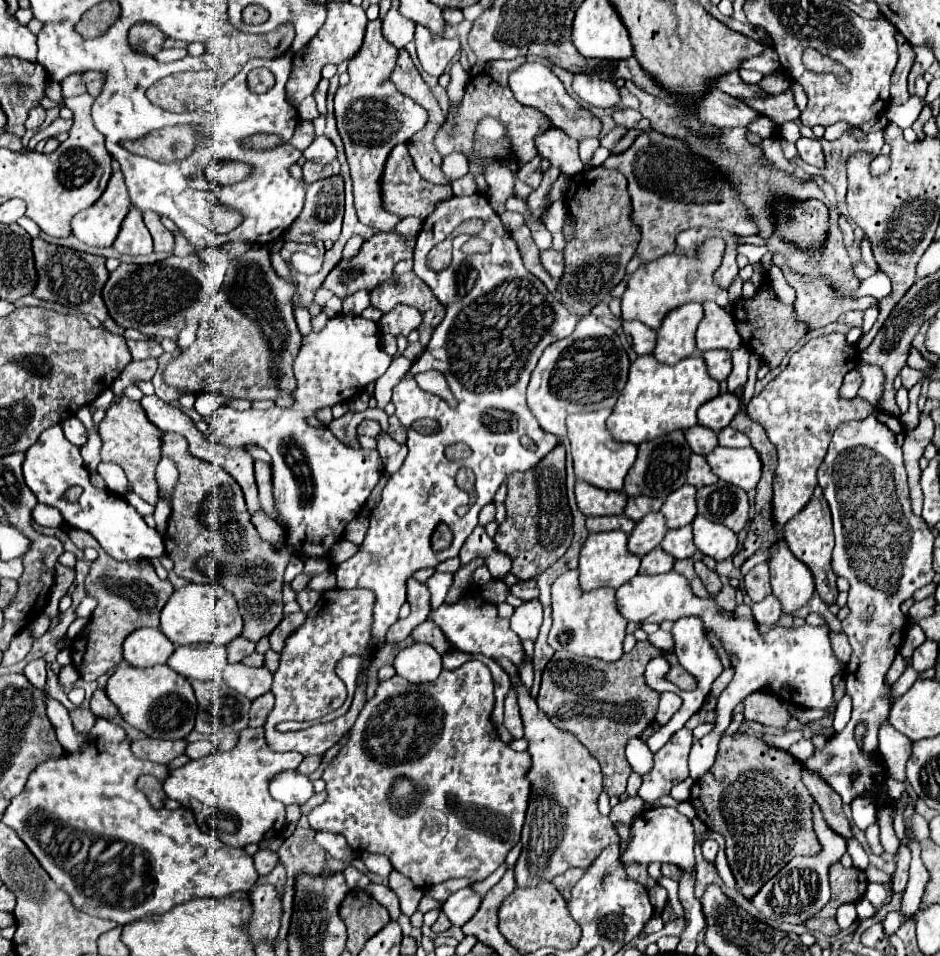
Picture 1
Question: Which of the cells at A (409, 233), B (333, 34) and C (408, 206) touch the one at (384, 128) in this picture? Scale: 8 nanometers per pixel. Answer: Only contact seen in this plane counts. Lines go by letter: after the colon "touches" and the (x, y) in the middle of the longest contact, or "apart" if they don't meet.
A: touches (395, 225)
B: touches (363, 42)
C: touches (379, 183)

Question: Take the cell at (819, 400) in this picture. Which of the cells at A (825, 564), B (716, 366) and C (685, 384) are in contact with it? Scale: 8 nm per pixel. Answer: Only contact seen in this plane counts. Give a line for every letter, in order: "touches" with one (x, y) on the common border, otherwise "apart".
A: touches (800, 510)
B: apart
C: apart

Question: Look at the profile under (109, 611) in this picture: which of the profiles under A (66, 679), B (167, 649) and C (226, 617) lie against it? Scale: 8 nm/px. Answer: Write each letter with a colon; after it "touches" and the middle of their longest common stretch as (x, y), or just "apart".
A: touches (76, 670)
B: touches (130, 634)
C: touches (163, 607)

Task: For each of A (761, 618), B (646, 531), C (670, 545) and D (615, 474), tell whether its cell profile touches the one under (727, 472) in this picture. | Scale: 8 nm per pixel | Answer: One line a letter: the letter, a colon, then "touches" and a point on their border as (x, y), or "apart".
A: apart
B: apart
C: apart
D: apart

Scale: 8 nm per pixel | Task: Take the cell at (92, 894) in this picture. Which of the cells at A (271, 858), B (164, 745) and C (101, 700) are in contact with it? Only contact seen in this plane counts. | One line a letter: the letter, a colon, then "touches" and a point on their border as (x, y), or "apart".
A: touches (254, 866)
B: touches (143, 759)
C: touches (104, 718)

